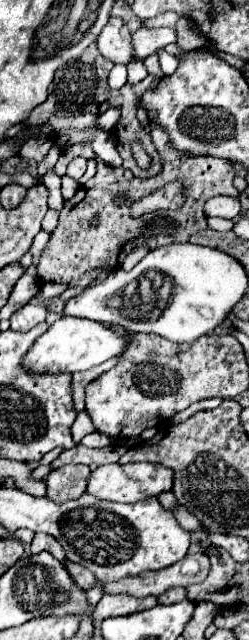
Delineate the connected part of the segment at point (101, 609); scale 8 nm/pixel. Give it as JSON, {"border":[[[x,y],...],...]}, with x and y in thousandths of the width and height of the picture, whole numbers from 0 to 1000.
{"border":[[[414,928],[398,944],[382,947],[382,972],[430,966],[430,963],[494,963],[494,959],[534,959],[566,956],[590,950],[631,947],[631,931],[590,931],[590,934],[542,934],[510,928]]]}

